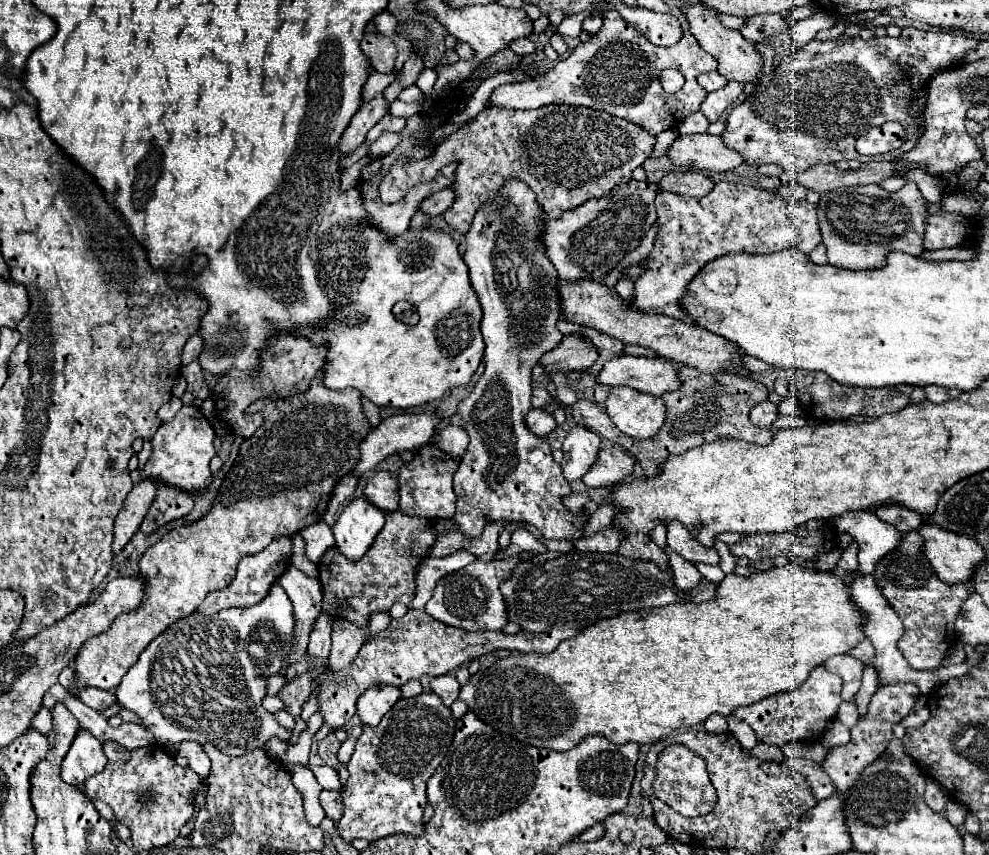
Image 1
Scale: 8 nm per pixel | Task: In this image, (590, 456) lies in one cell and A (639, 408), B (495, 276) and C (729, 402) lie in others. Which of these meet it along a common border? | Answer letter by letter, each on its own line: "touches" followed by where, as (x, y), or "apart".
A: apart
B: touches (562, 474)
C: touches (589, 429)

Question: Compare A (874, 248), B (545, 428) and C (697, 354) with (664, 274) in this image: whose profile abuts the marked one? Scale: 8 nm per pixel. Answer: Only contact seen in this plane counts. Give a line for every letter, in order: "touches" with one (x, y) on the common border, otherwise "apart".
A: touches (817, 223)
B: apart
C: touches (654, 314)

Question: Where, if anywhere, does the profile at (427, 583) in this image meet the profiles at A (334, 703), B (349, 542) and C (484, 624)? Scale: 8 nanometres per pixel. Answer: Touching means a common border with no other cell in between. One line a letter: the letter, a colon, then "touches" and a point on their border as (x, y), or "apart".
A: touches (417, 608)
B: apart
C: touches (445, 576)

